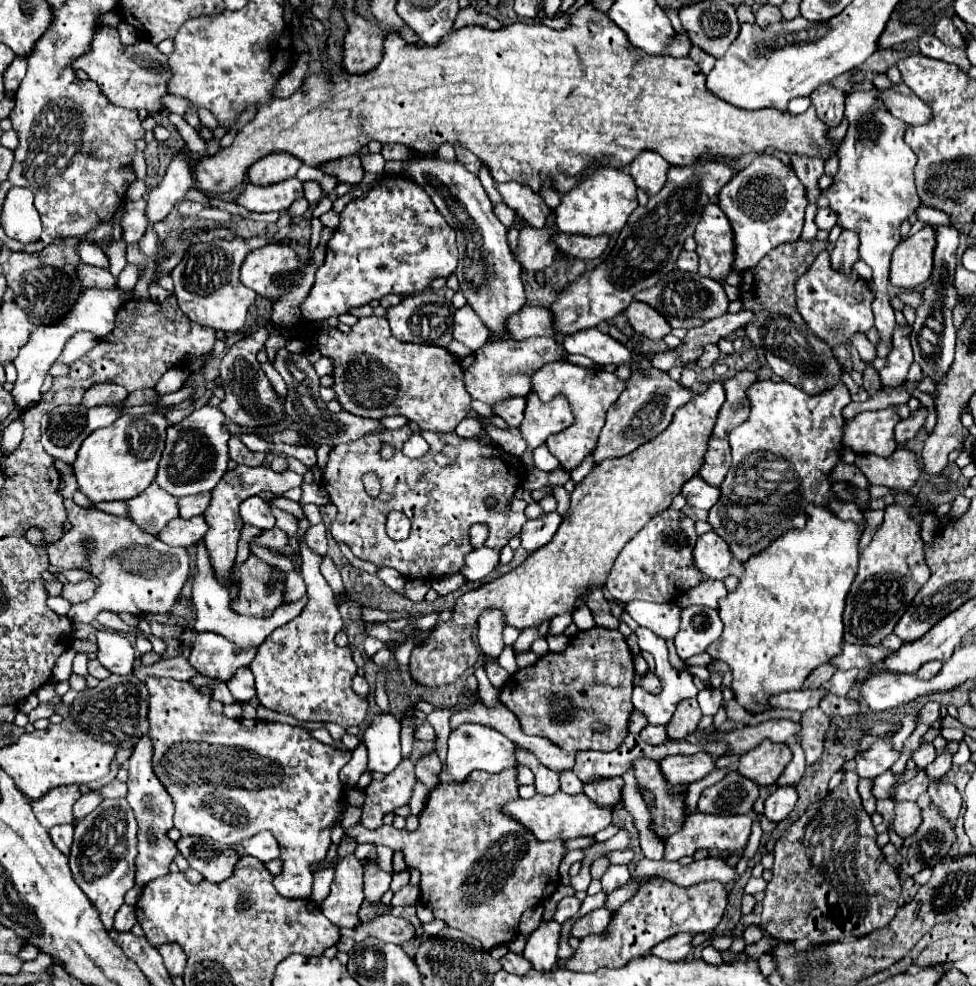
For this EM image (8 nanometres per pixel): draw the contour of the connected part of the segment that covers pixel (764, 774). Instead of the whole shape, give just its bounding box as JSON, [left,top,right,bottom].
[738,739,792,787]

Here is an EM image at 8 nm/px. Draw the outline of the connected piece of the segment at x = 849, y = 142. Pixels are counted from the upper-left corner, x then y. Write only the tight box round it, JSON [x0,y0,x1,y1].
[822,89,922,357]

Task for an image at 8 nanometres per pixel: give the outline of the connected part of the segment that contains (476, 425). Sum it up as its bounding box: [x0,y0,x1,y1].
[456,417,486,437]

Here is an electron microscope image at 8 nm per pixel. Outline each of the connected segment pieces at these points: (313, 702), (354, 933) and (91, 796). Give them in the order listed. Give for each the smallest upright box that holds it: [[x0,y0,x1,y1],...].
[[250,539,366,729],[340,915,414,945],[74,789,104,821]]

